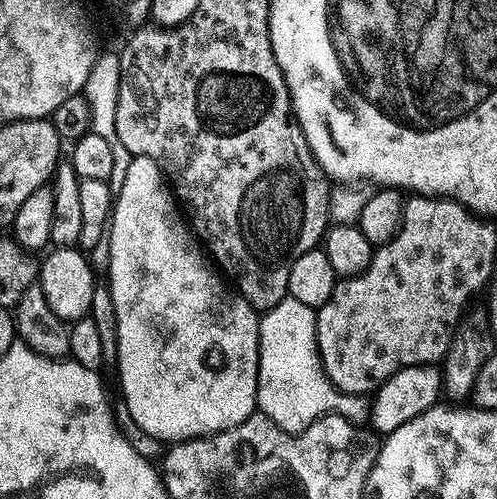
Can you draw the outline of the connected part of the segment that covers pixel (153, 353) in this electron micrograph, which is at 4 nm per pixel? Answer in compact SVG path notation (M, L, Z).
M133 156L128 165L124 184L113 199L112 217L108 223L110 240L110 278L108 285L112 292L112 304L116 308L118 321L118 378L122 381L122 394L126 397L126 410L130 418L150 438L159 438L165 444L185 442L188 438L205 438L207 434L218 434L222 430L240 424L255 413L258 405L258 324L259 311L244 300L244 296L228 285L227 279L216 269L213 261L204 253L191 227L184 221L183 211L168 185L162 169L148 156Z

